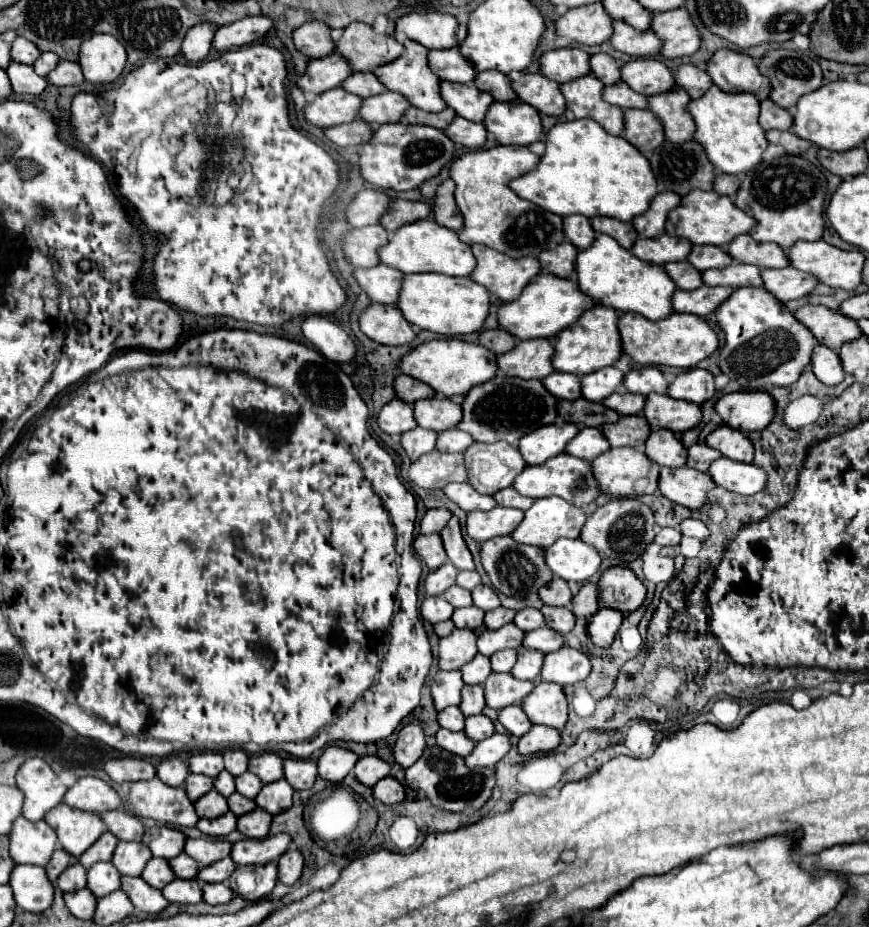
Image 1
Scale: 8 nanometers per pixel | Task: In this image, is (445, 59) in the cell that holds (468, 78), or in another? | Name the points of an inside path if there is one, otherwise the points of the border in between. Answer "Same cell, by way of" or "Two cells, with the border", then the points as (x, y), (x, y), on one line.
Same cell, by way of (463, 66)

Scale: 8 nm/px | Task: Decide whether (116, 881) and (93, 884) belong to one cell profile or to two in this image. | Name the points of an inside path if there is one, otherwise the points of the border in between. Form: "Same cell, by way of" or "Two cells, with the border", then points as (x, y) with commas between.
Same cell, by way of (104, 882)

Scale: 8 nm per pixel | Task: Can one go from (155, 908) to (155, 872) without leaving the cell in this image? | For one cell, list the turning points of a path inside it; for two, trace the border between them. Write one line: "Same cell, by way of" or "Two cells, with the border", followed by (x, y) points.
Two cells, with the border (141, 877), (146, 882), (148, 882), (148, 884), (150, 884), (152, 888), (157, 888), (158, 890), (162, 891)

